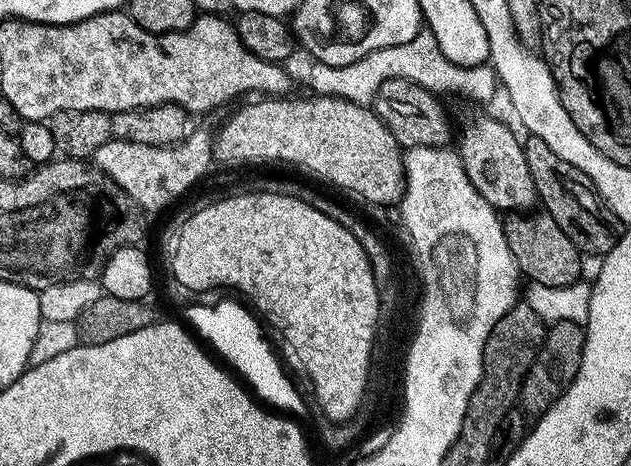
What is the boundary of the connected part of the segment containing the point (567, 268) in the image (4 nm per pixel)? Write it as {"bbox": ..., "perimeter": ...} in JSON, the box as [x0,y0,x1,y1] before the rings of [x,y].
{"bbox":[504,211,583,286],"perimeter":[[[539,211],[538,216],[526,218],[523,213],[509,215],[504,221],[504,233],[511,256],[521,275],[531,283],[544,286],[568,286],[576,283],[582,272],[583,255],[548,212]]]}

